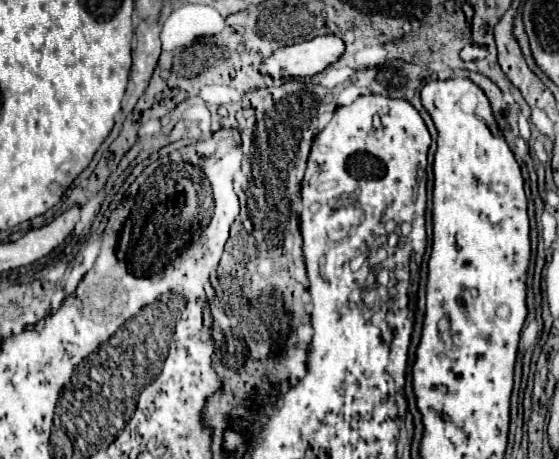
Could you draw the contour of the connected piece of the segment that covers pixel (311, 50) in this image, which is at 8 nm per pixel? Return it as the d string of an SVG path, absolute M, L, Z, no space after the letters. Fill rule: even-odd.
M336 35L314 37L304 43L276 49L260 63L260 73L272 79L312 77L334 63L344 51L344 41Z

